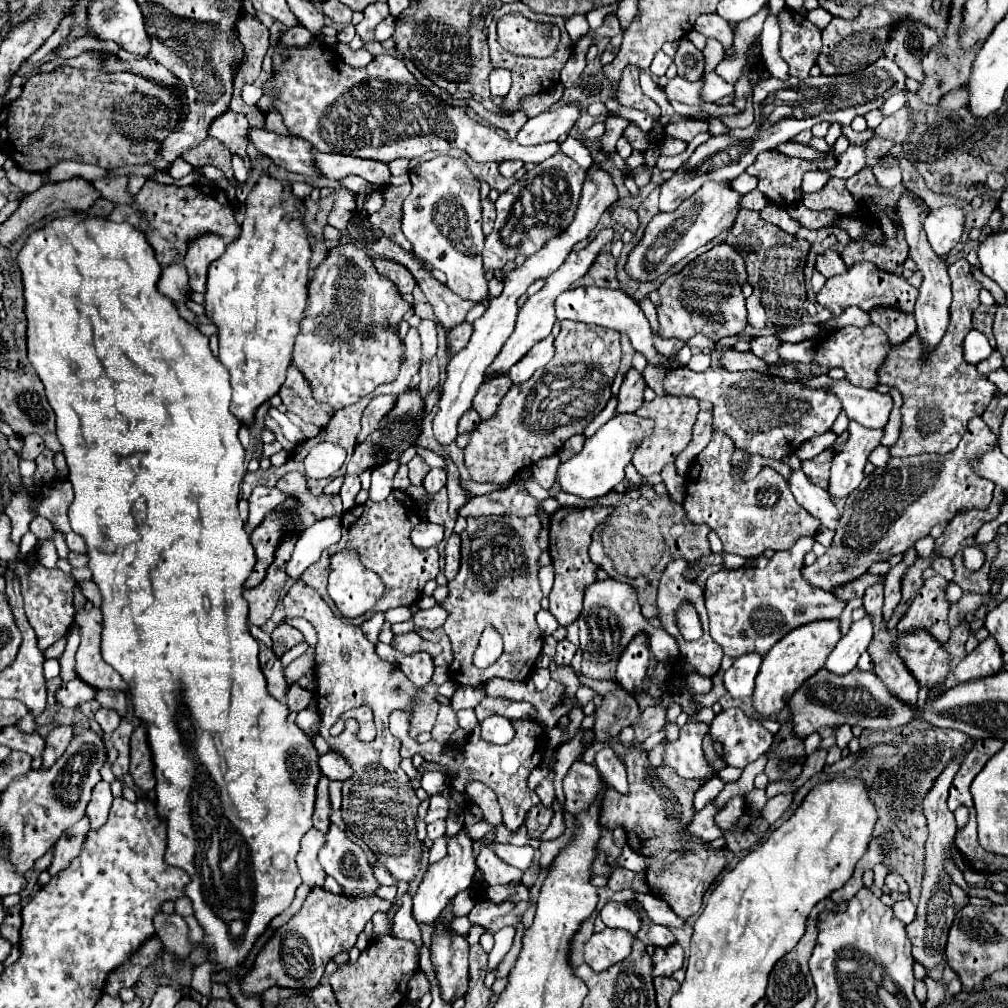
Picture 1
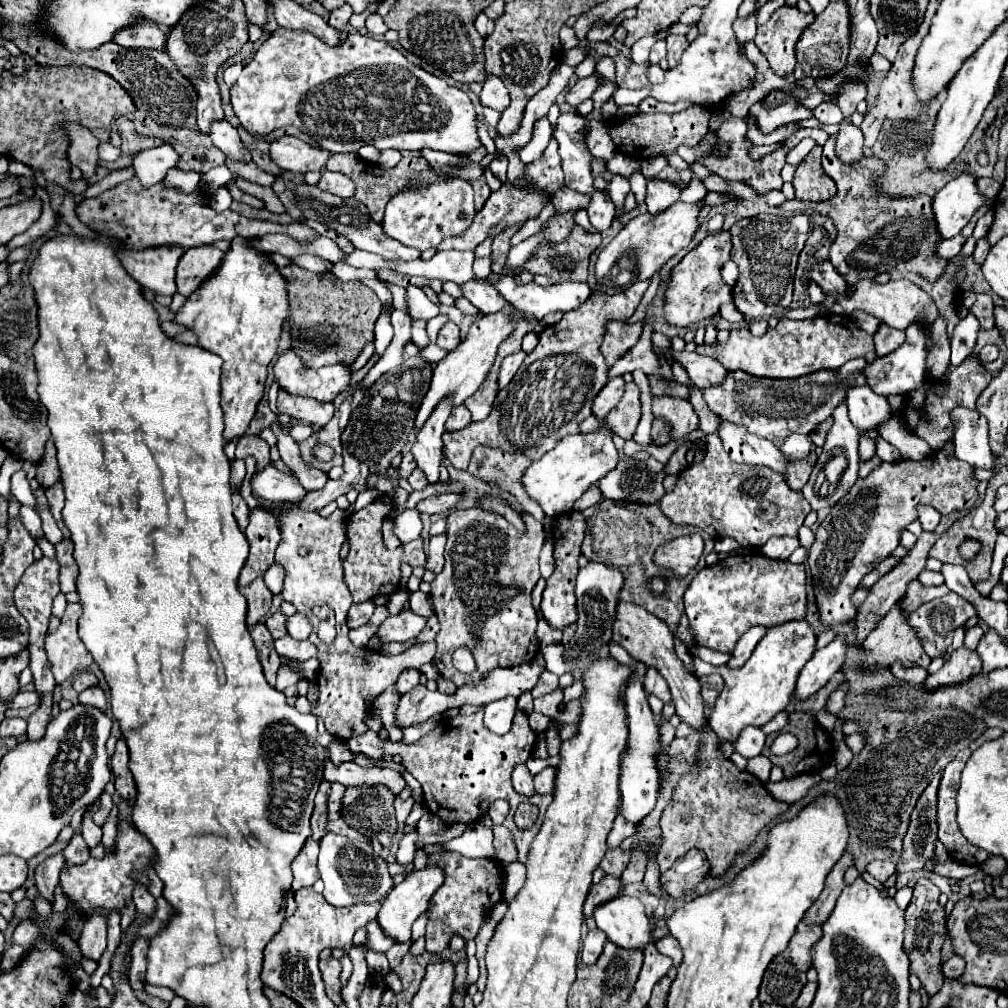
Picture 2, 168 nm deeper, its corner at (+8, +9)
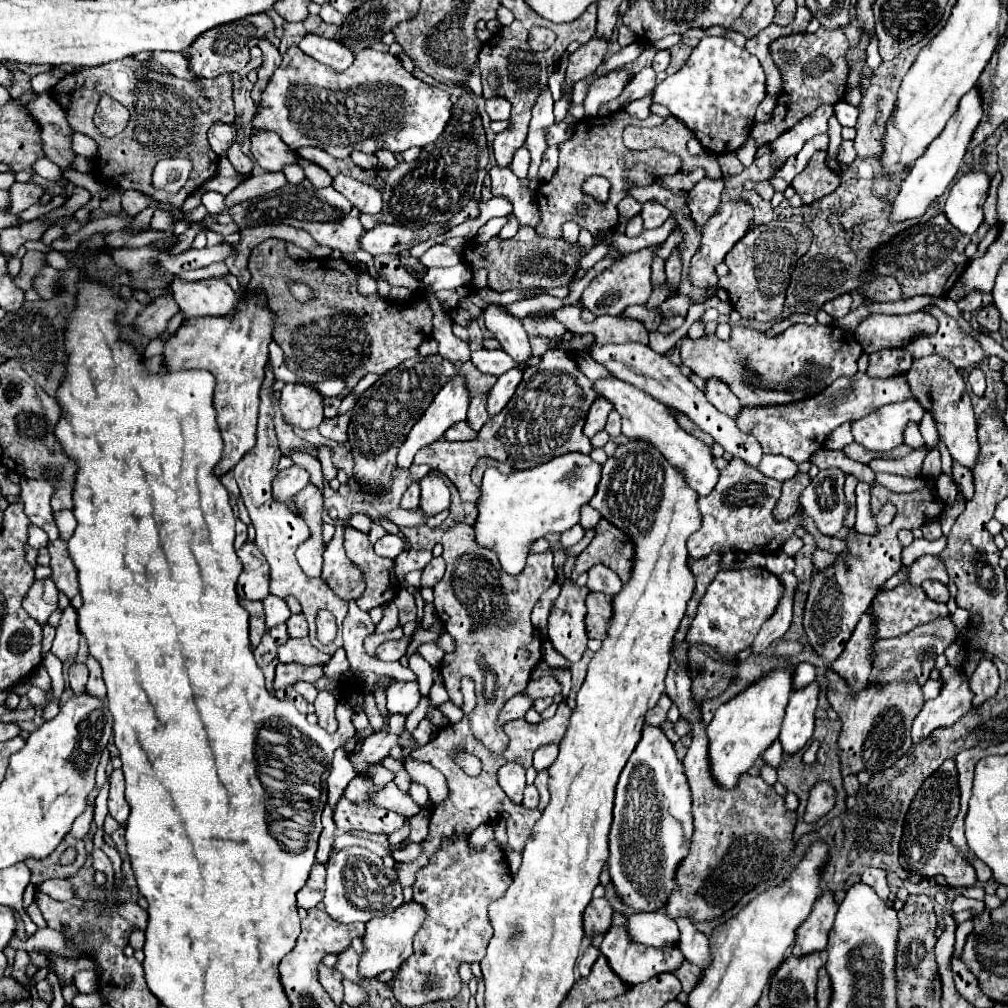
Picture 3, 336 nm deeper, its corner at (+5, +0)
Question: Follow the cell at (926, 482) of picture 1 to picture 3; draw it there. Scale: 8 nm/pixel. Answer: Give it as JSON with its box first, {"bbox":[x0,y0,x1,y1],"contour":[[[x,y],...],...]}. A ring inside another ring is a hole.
{"bbox":[802,449,944,663],"contour":[[[820,449],[812,457],[812,463],[818,469],[840,467],[842,471],[854,475],[858,481],[868,483],[872,487],[872,513],[874,515],[880,511],[882,503],[894,503],[898,507],[898,515],[894,517],[894,521],[890,525],[878,529],[878,535],[868,537],[868,535],[860,535],[856,531],[850,531],[850,537],[846,541],[848,551],[840,555],[840,561],[834,567],[818,571],[818,575],[812,579],[812,587],[810,587],[810,593],[808,593],[808,599],[806,599],[806,607],[804,607],[804,621],[802,621],[802,625],[804,625],[804,631],[808,635],[808,643],[814,647],[814,651],[826,663],[832,663],[844,651],[846,641],[850,639],[858,619],[870,607],[872,599],[878,595],[878,591],[884,587],[884,583],[902,567],[902,563],[900,563],[902,545],[896,545],[898,531],[900,529],[922,527],[924,521],[936,519],[944,511],[944,503],[934,493],[932,511],[924,511],[924,499],[932,497],[932,487],[926,487],[924,491],[916,491],[916,493],[902,493],[902,495],[892,493],[886,487],[874,485],[874,471],[868,465],[862,465],[858,461],[848,459],[842,451]],[[840,585],[844,585],[844,597],[840,595]],[[832,593],[836,593],[836,597]]]}

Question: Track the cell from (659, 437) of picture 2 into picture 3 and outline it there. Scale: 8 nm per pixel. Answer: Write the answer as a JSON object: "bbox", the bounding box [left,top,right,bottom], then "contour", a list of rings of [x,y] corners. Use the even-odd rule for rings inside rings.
{"bbox":[592,377,718,495],"contour":[[[608,377],[608,379],[598,379],[592,383],[592,389],[598,393],[598,397],[604,397],[614,405],[614,411],[620,413],[622,417],[622,433],[628,439],[646,439],[648,443],[654,443],[662,455],[674,465],[680,467],[686,475],[688,485],[698,491],[698,495],[710,495],[714,485],[718,483],[718,467],[714,465],[714,455],[708,445],[704,445],[700,439],[688,435],[678,423],[676,417],[670,413],[670,409],[644,391],[636,389],[634,385],[622,383],[620,379]]]}

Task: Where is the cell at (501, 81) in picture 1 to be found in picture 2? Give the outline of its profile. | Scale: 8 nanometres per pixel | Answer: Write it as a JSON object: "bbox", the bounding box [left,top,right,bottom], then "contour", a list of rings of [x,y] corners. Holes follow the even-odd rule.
{"bbox":[479,76,509,110],"contour":[[[489,76],[485,82],[483,82],[483,92],[479,96],[481,104],[483,106],[489,106],[493,110],[503,110],[507,108],[507,102],[509,102],[509,94],[507,94],[507,88],[503,84],[501,78],[497,76]]]}

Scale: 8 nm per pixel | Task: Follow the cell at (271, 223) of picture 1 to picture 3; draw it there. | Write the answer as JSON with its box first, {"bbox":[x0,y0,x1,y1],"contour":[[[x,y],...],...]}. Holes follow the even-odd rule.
{"bbox":[162,293,274,477],"contour":[[[246,293],[246,299],[238,305],[238,319],[190,319],[184,323],[176,335],[172,335],[162,351],[164,357],[164,371],[182,371],[182,369],[206,369],[216,377],[214,387],[214,409],[216,409],[216,423],[224,439],[222,461],[214,467],[214,475],[222,477],[236,463],[254,447],[256,443],[256,421],[258,421],[258,407],[260,407],[260,385],[264,381],[264,365],[268,361],[268,343],[272,339],[274,315],[266,311],[266,303],[262,303],[262,295]]]}

